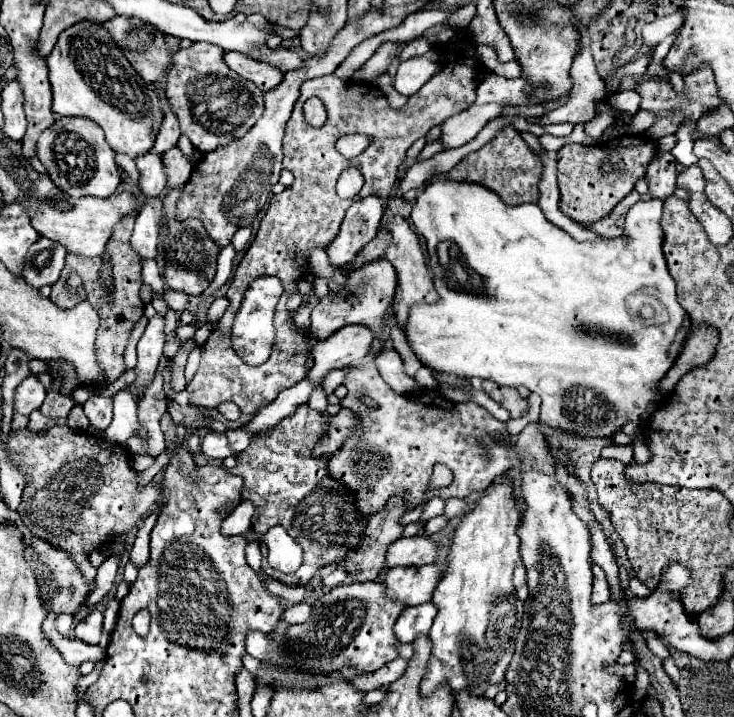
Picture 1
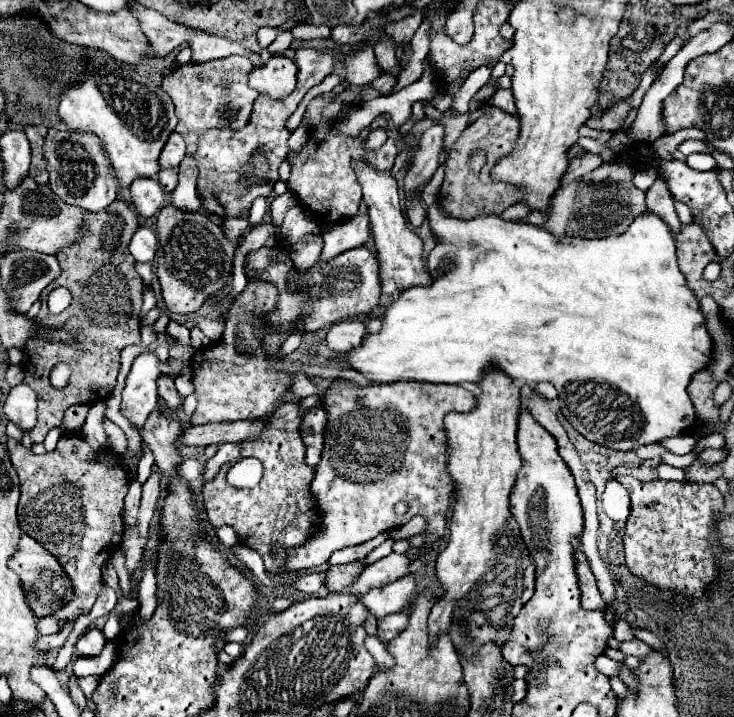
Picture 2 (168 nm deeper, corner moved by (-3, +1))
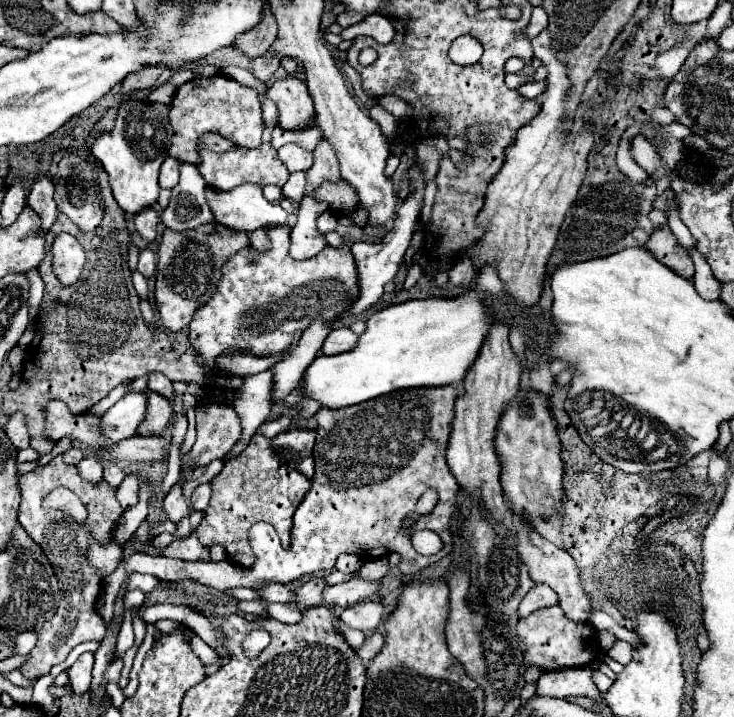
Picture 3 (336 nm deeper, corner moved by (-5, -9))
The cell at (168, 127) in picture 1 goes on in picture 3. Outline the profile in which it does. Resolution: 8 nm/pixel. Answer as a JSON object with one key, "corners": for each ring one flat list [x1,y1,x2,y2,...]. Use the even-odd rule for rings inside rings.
{"corners":[[166,158,160,168,160,188,174,188,178,184,178,160]]}

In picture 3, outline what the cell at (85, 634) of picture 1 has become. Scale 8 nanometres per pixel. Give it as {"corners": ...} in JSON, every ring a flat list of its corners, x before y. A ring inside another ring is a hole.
{"corners":[[84,652,74,666,68,670,70,676,70,690,78,696,86,694,90,690,90,682,92,682,92,666,94,666,94,654,92,652]]}

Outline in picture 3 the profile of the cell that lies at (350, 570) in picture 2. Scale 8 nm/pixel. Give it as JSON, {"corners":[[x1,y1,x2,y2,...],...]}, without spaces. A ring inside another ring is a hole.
{"corners":[[322,578,304,582,302,586,298,586,294,590,294,604,300,604,300,606,306,606,306,608,322,604,322,590,324,588,326,588,326,584,324,584]]}

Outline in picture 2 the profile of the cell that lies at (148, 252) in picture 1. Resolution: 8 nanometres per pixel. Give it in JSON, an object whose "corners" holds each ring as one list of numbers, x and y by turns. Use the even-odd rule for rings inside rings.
{"corners":[[140,226,130,240,130,254,136,258,136,262,152,262,156,246,158,246,156,232,148,226]]}

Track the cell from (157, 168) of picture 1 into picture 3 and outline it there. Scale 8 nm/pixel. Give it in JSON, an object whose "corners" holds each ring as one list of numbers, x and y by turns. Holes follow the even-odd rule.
{"corners":[[156,208,142,210,134,216,134,224,136,224,138,234,150,244,156,242,156,238,158,238,158,222,160,222,160,216,158,216]]}

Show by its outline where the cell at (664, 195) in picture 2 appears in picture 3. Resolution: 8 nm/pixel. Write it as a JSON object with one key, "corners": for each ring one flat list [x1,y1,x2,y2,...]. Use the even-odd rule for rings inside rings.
{"corners":[[654,230,646,244,646,250,652,252,654,258,658,258,672,272,688,280,694,278,694,264,690,260,690,254,678,244,676,236,670,230]]}

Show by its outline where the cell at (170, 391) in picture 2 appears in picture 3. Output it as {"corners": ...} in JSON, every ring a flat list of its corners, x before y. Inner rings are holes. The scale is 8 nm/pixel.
{"corners":[[154,372,154,374,148,374,148,388,162,394,164,398,172,400,174,398,174,390,172,390,172,382,162,374,162,372]]}

